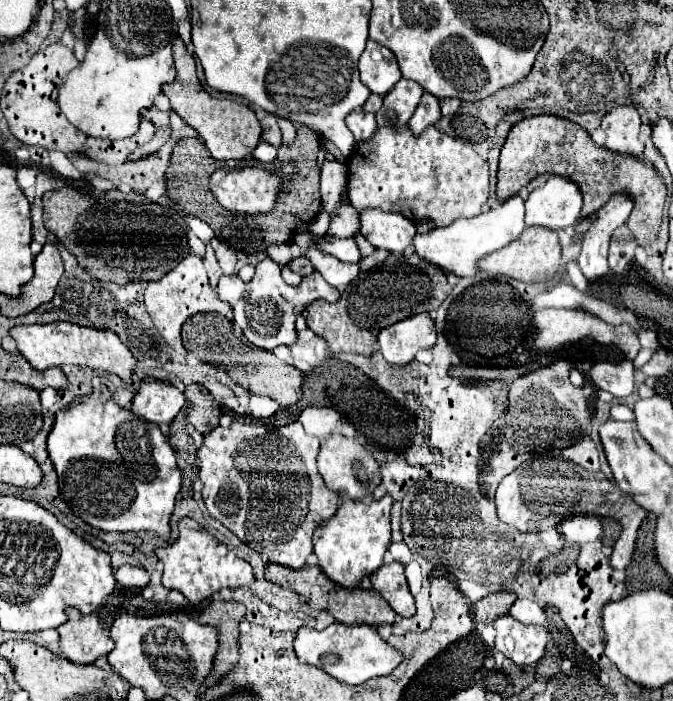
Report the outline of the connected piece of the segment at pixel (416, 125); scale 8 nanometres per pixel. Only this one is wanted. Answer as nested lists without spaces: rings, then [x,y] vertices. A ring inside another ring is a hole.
[[[425,92],[423,98],[421,98],[421,102],[419,102],[419,106],[417,106],[417,110],[415,110],[415,114],[409,120],[409,130],[415,136],[419,136],[427,126],[435,126],[439,118],[441,118],[439,100],[435,96],[431,96],[431,94]]]

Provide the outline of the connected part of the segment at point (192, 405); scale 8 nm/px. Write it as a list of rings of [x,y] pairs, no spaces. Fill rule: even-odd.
[[[189,386],[185,390],[187,396],[187,420],[201,432],[209,434],[215,426],[219,426],[219,418],[223,414],[221,406],[215,402],[215,398],[203,390],[201,386]],[[205,392],[205,394],[201,394]]]

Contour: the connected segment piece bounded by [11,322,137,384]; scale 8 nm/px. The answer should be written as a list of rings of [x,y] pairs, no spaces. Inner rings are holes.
[[[57,322],[45,326],[17,326],[11,330],[11,336],[15,338],[19,352],[37,370],[49,370],[63,364],[77,364],[77,366],[89,366],[89,368],[113,372],[123,382],[129,384],[133,368],[137,364],[137,358],[131,354],[131,350],[119,340],[117,334],[109,330],[93,330],[85,326],[75,326],[71,322]]]

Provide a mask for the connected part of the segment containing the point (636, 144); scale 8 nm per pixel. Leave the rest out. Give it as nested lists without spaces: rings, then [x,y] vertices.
[[[615,106],[601,122],[605,132],[605,148],[617,154],[643,158],[643,144],[639,142],[641,118],[635,106]]]

